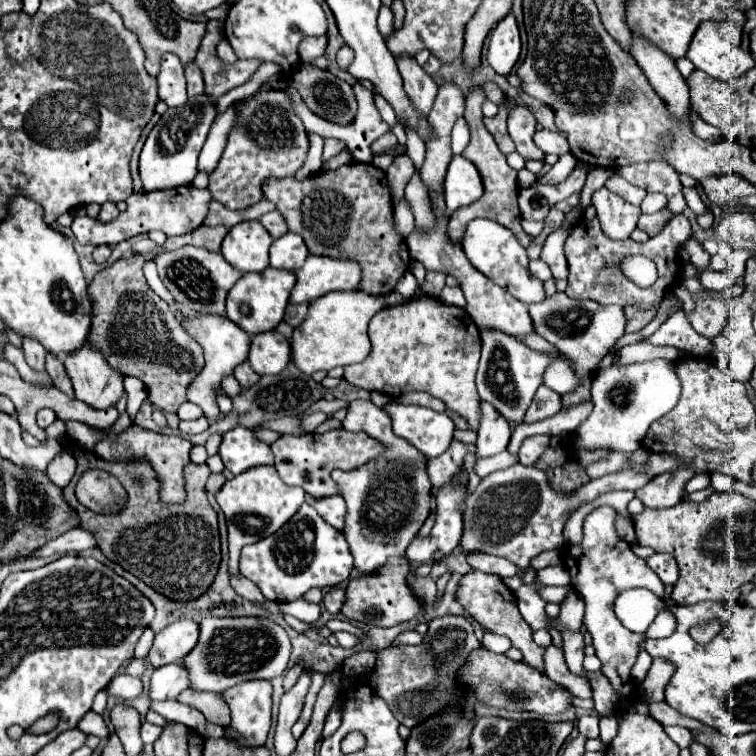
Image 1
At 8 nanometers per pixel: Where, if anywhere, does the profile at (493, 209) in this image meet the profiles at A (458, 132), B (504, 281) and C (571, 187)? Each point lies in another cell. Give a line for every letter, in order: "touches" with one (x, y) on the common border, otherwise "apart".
A: touches (469, 133)
B: touches (497, 223)
C: touches (518, 203)

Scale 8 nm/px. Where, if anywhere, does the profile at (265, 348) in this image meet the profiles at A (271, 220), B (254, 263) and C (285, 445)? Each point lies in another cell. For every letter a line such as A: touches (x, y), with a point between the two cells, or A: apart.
A: apart
B: apart
C: apart

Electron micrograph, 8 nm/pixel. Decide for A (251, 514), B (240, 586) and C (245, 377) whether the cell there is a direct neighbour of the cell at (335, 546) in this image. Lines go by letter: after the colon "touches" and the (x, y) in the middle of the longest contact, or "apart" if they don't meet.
A: touches (267, 536)
B: touches (256, 586)
C: apart

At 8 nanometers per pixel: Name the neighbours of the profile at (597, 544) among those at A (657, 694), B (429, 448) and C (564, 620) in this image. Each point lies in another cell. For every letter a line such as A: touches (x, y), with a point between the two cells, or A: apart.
A: touches (638, 692)
B: apart
C: touches (583, 601)

